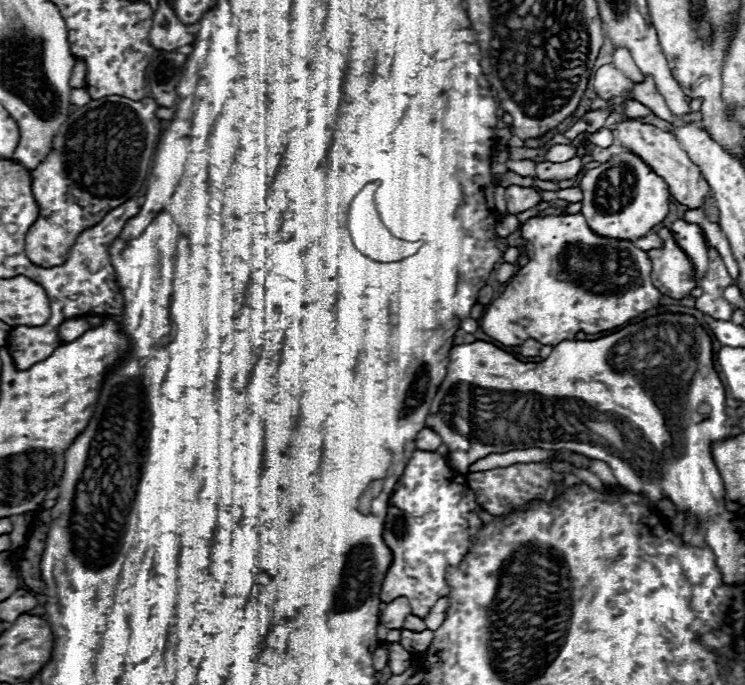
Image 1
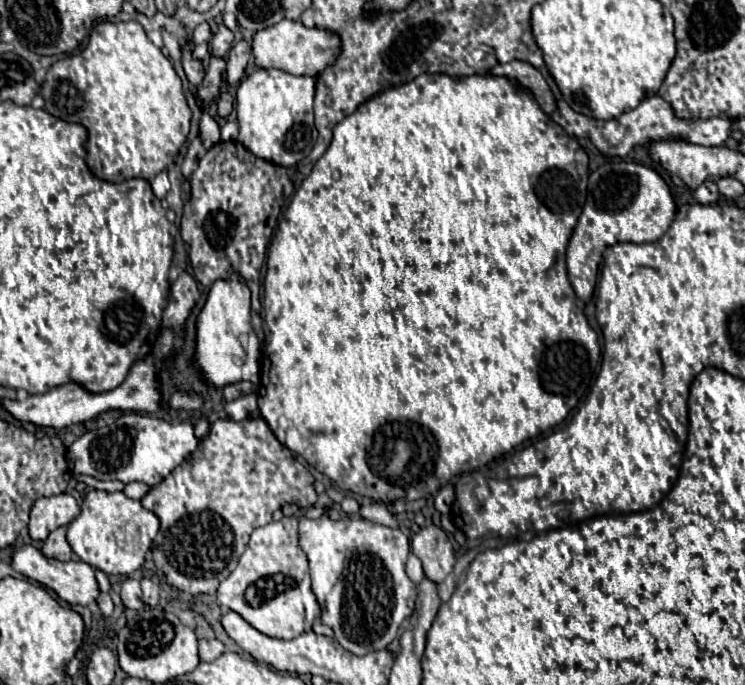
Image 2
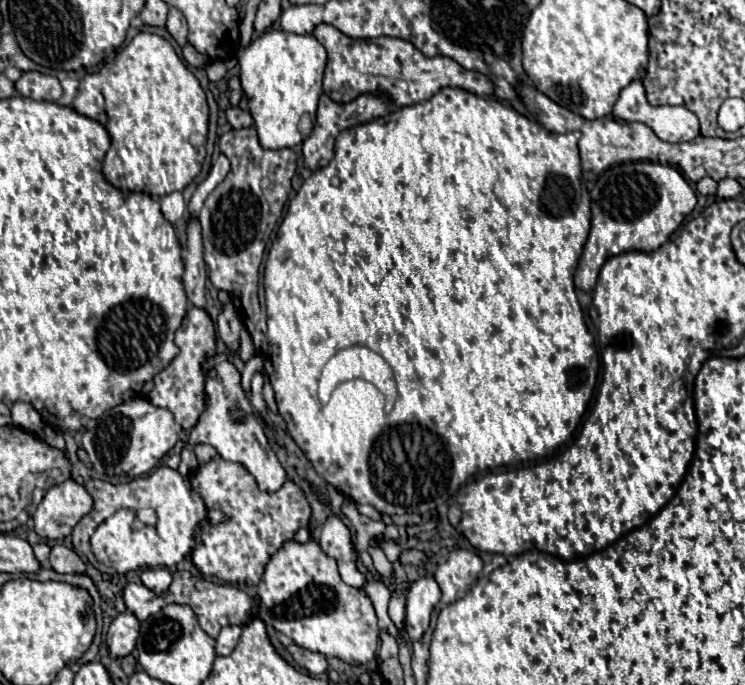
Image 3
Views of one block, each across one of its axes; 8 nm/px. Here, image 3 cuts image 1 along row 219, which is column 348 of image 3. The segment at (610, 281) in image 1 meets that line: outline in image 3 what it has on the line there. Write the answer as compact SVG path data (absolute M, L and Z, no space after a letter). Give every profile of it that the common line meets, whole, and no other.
M328 518L322 526L322 550L336 558L338 562L338 568L340 568L340 576L346 584L354 586L354 588L362 588L364 582L370 580L370 574L362 574L358 572L356 568L356 558L358 558L358 552L352 544L352 538L350 538L350 530L348 526L340 520L340 518Z

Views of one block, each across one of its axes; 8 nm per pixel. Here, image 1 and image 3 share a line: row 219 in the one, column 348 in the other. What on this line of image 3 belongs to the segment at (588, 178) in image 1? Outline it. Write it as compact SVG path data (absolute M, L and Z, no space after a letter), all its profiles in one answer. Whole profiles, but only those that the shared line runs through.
M294 540L284 544L266 566L258 584L258 598L258 616L298 646L352 666L366 666L376 658L380 630L372 600L340 578L336 560L328 558L314 540L308 544Z

